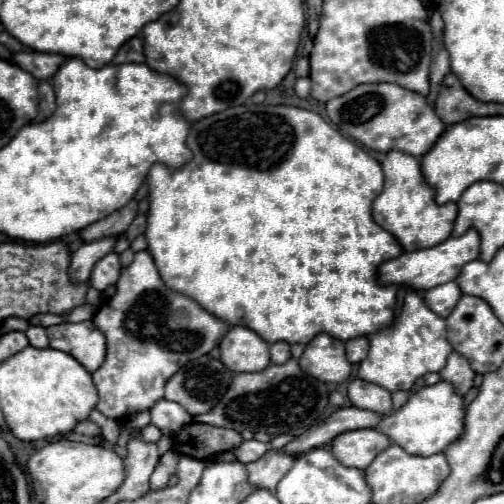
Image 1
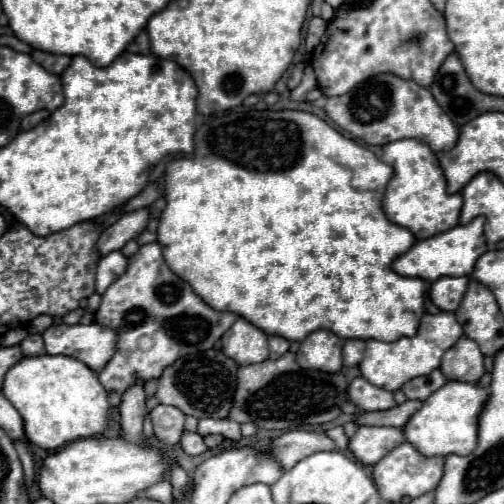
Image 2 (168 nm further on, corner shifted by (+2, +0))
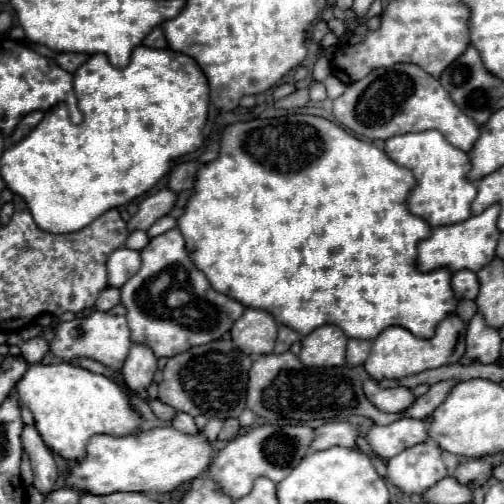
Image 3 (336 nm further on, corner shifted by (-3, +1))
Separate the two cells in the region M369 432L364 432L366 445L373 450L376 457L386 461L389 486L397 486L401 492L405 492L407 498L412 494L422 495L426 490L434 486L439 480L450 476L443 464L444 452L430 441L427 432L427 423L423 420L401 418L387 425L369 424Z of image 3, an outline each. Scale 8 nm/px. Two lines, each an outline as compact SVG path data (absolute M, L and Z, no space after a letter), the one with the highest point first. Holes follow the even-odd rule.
M402 417L391 424L369 426L369 432L364 432L366 445L383 461L390 460L410 446L430 441L427 423L423 420Z
M434 441L410 446L386 460L386 481L391 488L397 486L405 492L407 498L412 494L422 495L439 480L450 476L450 470L447 472L443 464L443 456L446 457Z

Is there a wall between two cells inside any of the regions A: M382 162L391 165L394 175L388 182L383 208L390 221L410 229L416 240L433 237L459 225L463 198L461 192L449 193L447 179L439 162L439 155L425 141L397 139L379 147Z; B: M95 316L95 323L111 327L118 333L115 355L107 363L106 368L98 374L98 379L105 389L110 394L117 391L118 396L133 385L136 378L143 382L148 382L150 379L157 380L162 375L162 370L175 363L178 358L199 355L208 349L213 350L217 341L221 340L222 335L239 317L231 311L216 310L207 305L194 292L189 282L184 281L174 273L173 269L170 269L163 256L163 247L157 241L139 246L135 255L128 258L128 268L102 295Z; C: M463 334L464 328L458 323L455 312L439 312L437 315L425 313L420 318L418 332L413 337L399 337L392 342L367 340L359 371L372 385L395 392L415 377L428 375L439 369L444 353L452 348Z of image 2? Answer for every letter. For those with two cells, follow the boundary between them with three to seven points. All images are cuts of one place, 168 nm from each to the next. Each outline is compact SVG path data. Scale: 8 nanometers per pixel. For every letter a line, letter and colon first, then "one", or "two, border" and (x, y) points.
A: one
B: one
C: one

